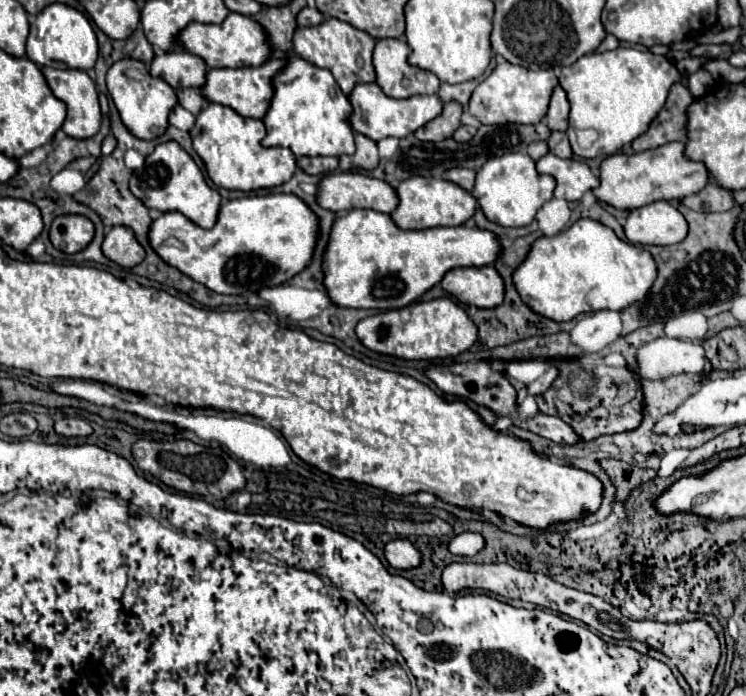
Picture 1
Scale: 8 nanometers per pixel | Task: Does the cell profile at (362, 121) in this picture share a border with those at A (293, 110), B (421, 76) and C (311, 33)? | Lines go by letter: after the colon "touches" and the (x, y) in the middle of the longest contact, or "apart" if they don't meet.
A: touches (349, 115)
B: touches (401, 98)
C: touches (360, 82)

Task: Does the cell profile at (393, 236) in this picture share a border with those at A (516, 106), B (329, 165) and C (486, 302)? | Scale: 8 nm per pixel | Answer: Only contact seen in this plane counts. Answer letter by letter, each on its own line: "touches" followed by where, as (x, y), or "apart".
A: apart
B: apart
C: touches (463, 267)

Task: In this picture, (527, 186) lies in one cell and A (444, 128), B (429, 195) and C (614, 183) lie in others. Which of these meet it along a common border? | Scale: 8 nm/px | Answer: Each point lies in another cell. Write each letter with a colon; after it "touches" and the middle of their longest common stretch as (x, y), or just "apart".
A: apart
B: touches (475, 198)
C: apart

